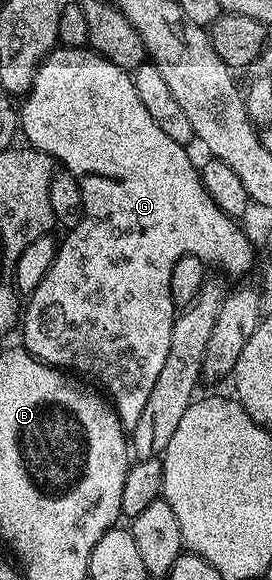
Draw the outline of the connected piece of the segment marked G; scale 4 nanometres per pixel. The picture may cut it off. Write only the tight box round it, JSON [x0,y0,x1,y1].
[20,46,254,432]

